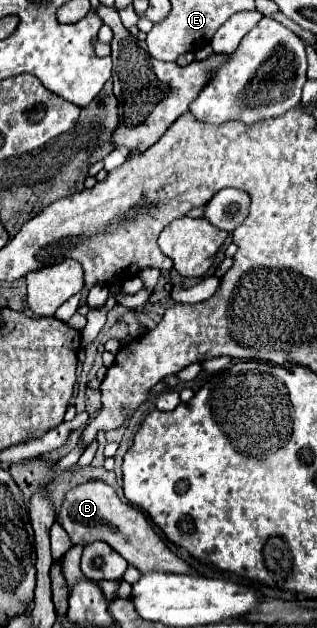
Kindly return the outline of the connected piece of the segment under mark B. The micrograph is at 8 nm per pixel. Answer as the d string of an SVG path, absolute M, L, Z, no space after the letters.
M90 479L82 485L72 487L62 501L62 507L58 513L58 523L66 529L72 543L86 545L92 541L104 541L114 551L118 551L130 565L138 567L140 573L144 573L144 571L188 573L190 571L190 567L182 559L178 559L164 545L164 541L154 533L154 529L150 527L144 513L130 503L122 503L120 497L116 495L116 491L104 481Z

